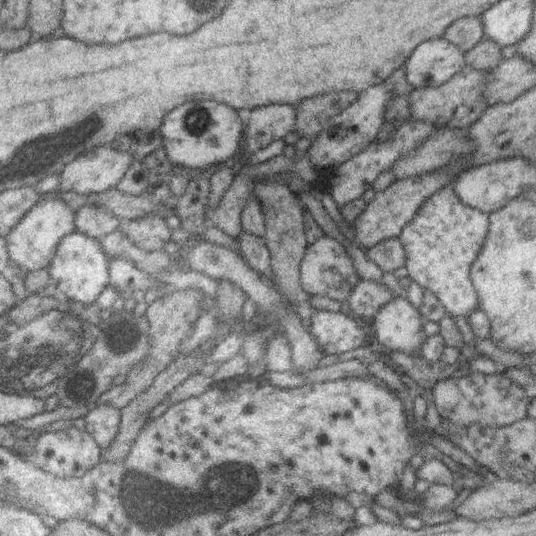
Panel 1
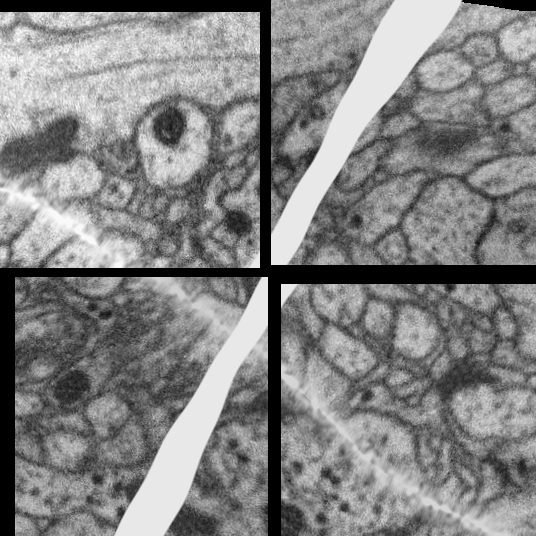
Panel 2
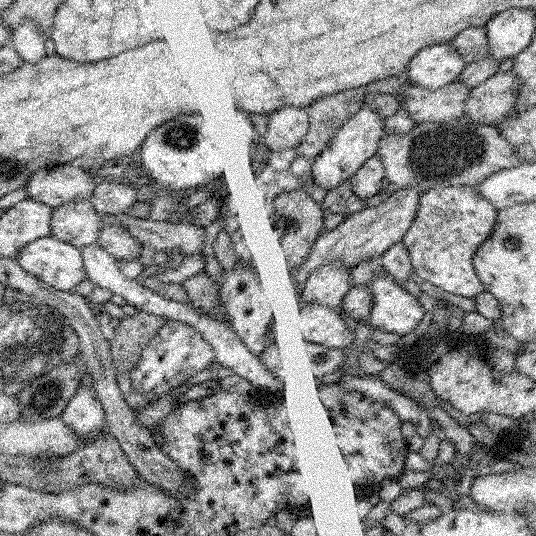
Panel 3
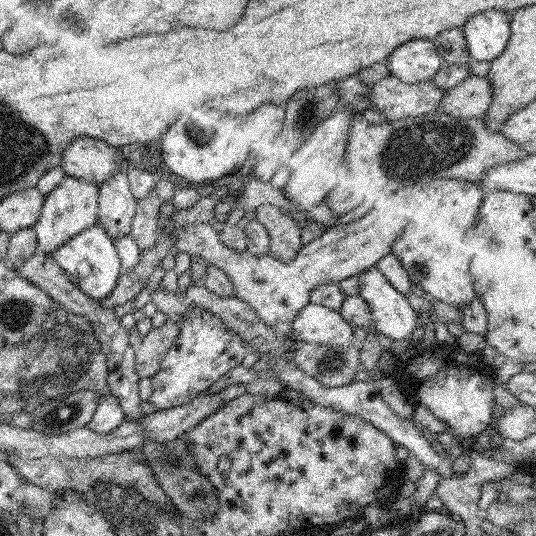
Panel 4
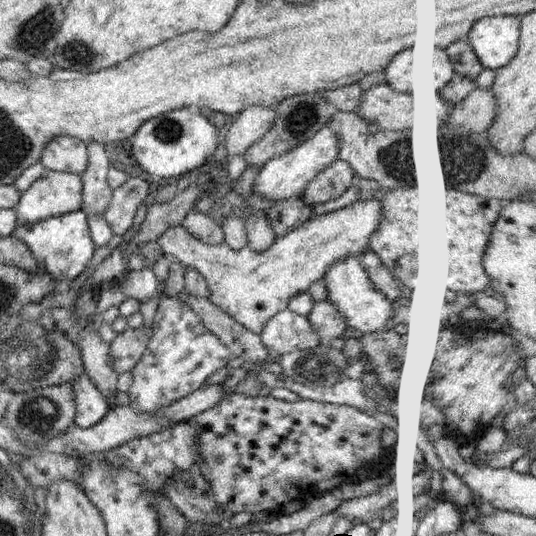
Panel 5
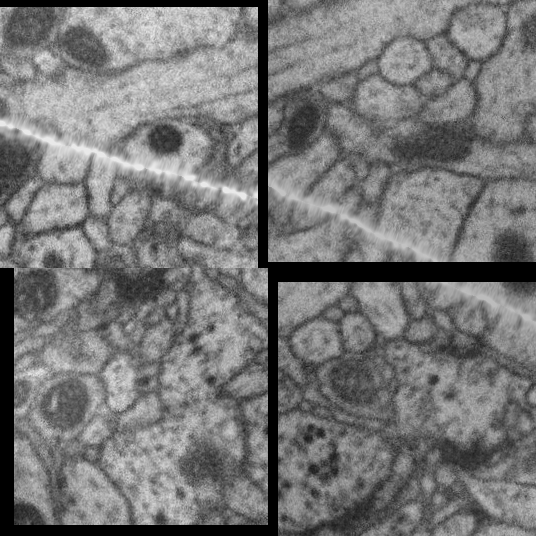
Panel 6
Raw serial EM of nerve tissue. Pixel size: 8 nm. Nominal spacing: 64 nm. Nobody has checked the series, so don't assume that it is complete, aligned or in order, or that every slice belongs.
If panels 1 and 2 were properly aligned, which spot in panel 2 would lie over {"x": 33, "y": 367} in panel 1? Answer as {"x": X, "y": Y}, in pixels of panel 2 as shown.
{"x": 28, "y": 361}

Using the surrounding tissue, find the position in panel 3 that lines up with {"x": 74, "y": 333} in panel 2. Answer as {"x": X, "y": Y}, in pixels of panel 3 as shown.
{"x": 55, "y": 329}

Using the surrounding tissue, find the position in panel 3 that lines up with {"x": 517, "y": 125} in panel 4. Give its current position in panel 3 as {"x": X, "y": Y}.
{"x": 530, "y": 133}

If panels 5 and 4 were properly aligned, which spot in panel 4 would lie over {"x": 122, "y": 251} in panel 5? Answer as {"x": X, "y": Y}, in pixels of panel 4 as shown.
{"x": 145, "y": 259}

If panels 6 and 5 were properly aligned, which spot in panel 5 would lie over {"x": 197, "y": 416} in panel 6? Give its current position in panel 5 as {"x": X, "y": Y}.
{"x": 162, "y": 430}

